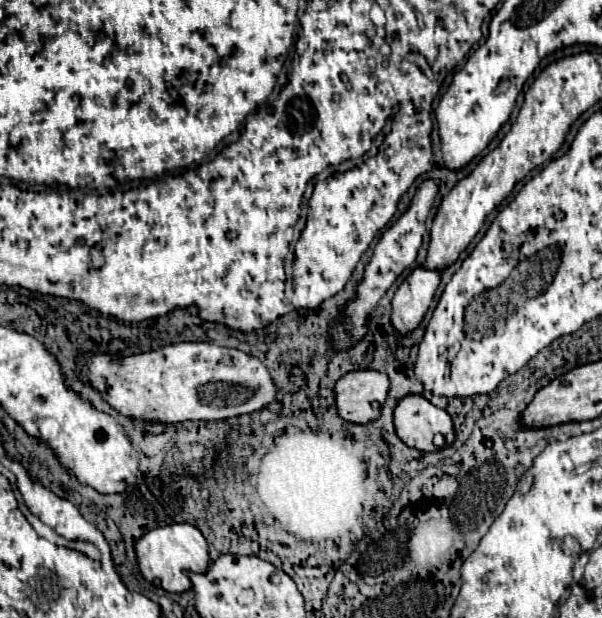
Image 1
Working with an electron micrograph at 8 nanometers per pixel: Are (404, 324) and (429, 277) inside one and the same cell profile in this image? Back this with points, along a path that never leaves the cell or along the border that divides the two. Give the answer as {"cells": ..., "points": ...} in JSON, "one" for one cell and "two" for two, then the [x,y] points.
{"cells":"one","points":[[416,301]]}

